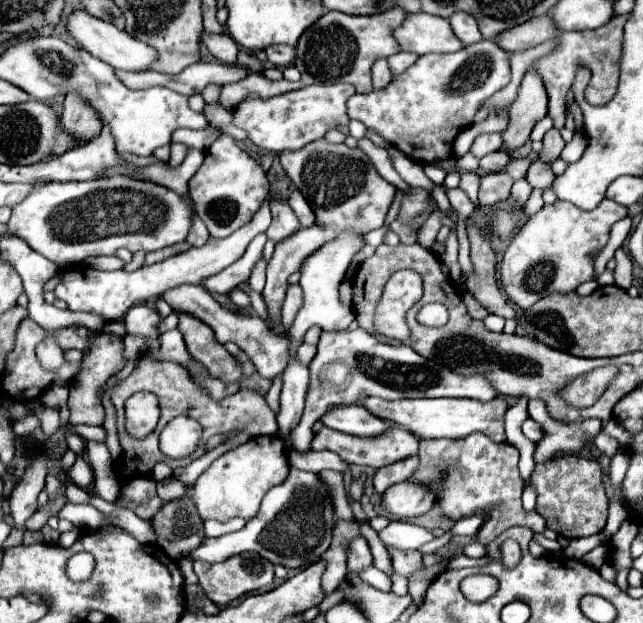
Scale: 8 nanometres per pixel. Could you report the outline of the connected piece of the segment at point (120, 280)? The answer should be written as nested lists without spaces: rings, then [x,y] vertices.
[[[265,202],[265,204],[261,204],[261,208],[253,216],[253,220],[249,224],[245,224],[243,228],[239,228],[237,232],[233,232],[229,238],[225,238],[225,240],[209,238],[209,242],[205,246],[189,248],[187,252],[171,256],[171,258],[167,258],[167,260],[163,260],[159,264],[139,268],[135,272],[123,272],[123,270],[101,272],[101,270],[93,270],[93,268],[85,268],[85,266],[69,268],[69,270],[65,270],[63,280],[57,284],[55,296],[59,300],[63,300],[69,306],[69,310],[83,310],[83,312],[101,314],[109,322],[119,320],[137,302],[149,300],[153,296],[161,296],[165,290],[175,288],[179,284],[201,284],[203,278],[213,276],[213,274],[221,272],[223,268],[231,266],[235,260],[241,258],[247,244],[257,234],[261,234],[261,232],[265,232],[269,228],[269,222],[271,222],[271,214],[269,214],[269,206]]]

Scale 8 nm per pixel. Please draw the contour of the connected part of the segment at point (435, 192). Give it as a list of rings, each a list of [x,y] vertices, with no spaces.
[[[444,185],[435,186],[431,192],[432,196],[434,197],[439,210],[442,211],[451,211],[452,207],[450,205],[449,199],[445,193]]]

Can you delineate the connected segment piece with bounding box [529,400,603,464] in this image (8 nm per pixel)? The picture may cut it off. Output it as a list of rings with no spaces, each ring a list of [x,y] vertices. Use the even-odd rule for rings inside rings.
[[[529,400],[529,416],[541,424],[543,428],[543,438],[535,446],[535,462],[543,464],[559,454],[577,454],[581,452],[595,434],[601,432],[601,422],[591,420],[591,422],[575,422],[575,424],[563,424],[557,420],[551,420],[545,402],[539,400]]]

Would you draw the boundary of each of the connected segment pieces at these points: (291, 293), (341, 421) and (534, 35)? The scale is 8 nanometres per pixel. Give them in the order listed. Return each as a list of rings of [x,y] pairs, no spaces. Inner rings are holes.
[[[289,286],[287,298],[285,298],[283,308],[281,308],[281,322],[283,322],[285,332],[291,330],[291,324],[295,320],[295,314],[297,314],[297,310],[301,306],[303,306],[303,290],[299,286]]]
[[[359,404],[329,408],[321,416],[321,422],[327,428],[333,428],[333,430],[339,430],[339,432],[345,432],[345,434],[355,434],[355,436],[377,436],[385,428],[389,428],[389,422],[369,414]]]
[[[537,16],[531,18],[529,22],[523,22],[511,30],[501,32],[495,42],[497,46],[501,46],[503,50],[509,52],[519,52],[519,50],[527,50],[533,48],[545,40],[551,40],[557,36],[557,30],[551,22],[549,16]]]

